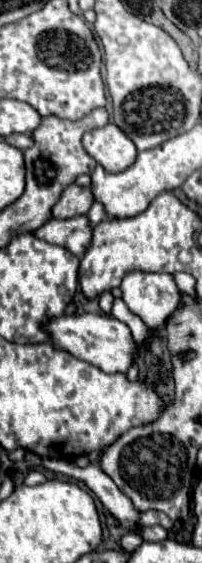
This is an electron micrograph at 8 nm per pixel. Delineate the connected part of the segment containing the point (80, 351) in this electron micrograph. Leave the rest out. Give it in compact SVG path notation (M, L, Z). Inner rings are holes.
M80 314L80 316L60 316L58 320L50 320L44 330L50 332L54 346L68 350L76 358L98 366L106 374L126 374L130 366L138 360L138 344L132 338L130 328L124 322L118 322L112 316L100 314Z

